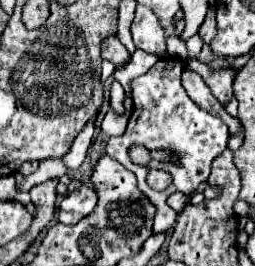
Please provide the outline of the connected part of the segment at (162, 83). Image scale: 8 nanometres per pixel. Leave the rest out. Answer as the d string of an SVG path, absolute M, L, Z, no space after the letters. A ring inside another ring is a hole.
M161 58L149 72L145 72L139 78L131 80L131 98L133 98L133 114L129 116L129 124L123 136L109 138L105 154L119 160L127 170L131 170L137 176L139 190L157 206L157 218L155 218L155 232L169 230L175 220L177 212L167 204L167 198L173 192L193 194L201 182L209 178L211 162L221 156L221 152L227 146L229 140L229 128L219 118L211 116L209 112L201 110L185 92L181 84L181 74L185 70L185 60L181 58ZM131 144L143 144L149 150L167 150L169 162L153 162L151 168L161 168L173 176L173 184L165 192L155 192L147 186L147 170L141 166L135 166L129 156L127 148Z

